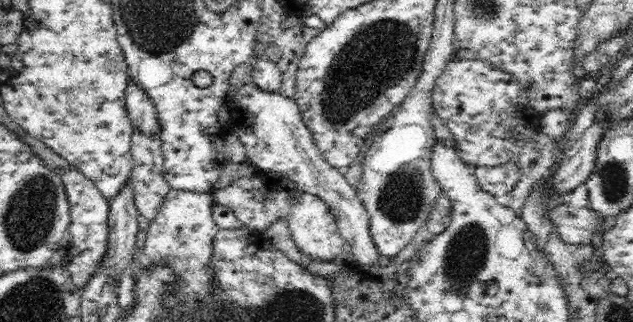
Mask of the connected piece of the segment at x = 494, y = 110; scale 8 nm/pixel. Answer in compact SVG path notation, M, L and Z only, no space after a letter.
M452 59L447 63L447 67L443 69L443 73L437 78L434 90L432 91L432 103L437 116L442 119L442 122L449 128L449 131L453 134L454 140L456 141L455 147L458 148L460 158L466 163L472 163L477 166L495 167L495 165L503 165L507 161L518 161L519 153L523 145L533 138L533 135L540 129L541 120L543 115L536 111L530 104L527 98L527 84L522 84L519 80L513 78L511 74L497 68L491 62L485 60L463 60L463 59Z

